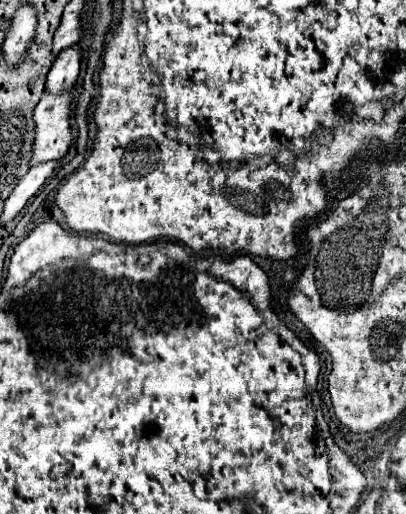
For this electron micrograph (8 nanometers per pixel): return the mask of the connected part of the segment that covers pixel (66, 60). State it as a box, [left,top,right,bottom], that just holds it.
[44,46,80,94]

